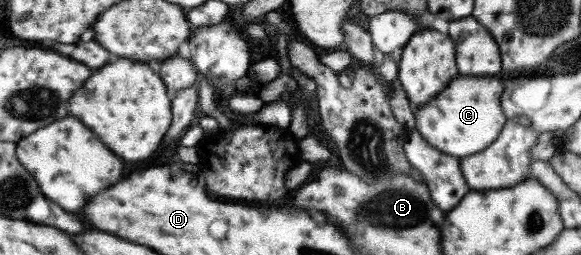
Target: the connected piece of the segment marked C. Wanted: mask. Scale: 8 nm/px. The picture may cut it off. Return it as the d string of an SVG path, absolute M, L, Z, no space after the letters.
M457 75L431 101L416 106L415 129L428 145L444 155L457 159L472 156L487 148L495 139L508 116L500 108L502 83L498 77L470 77Z

